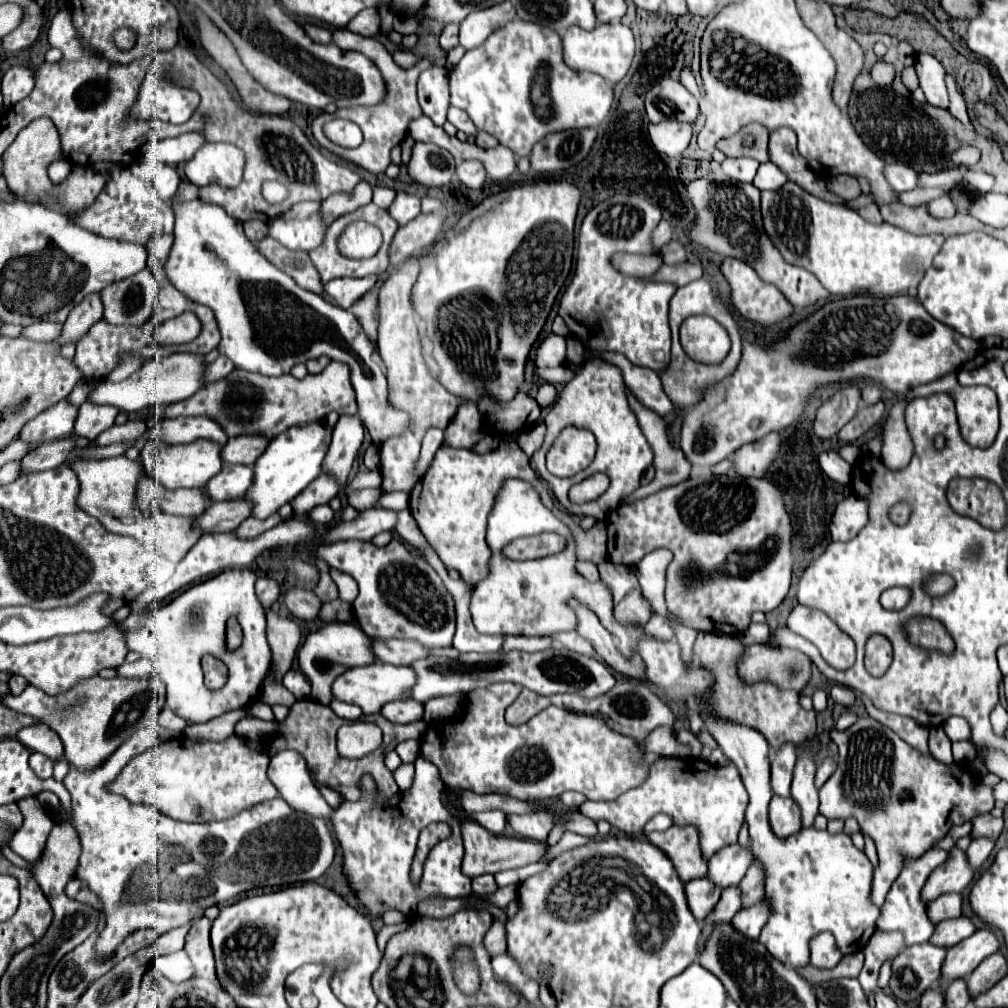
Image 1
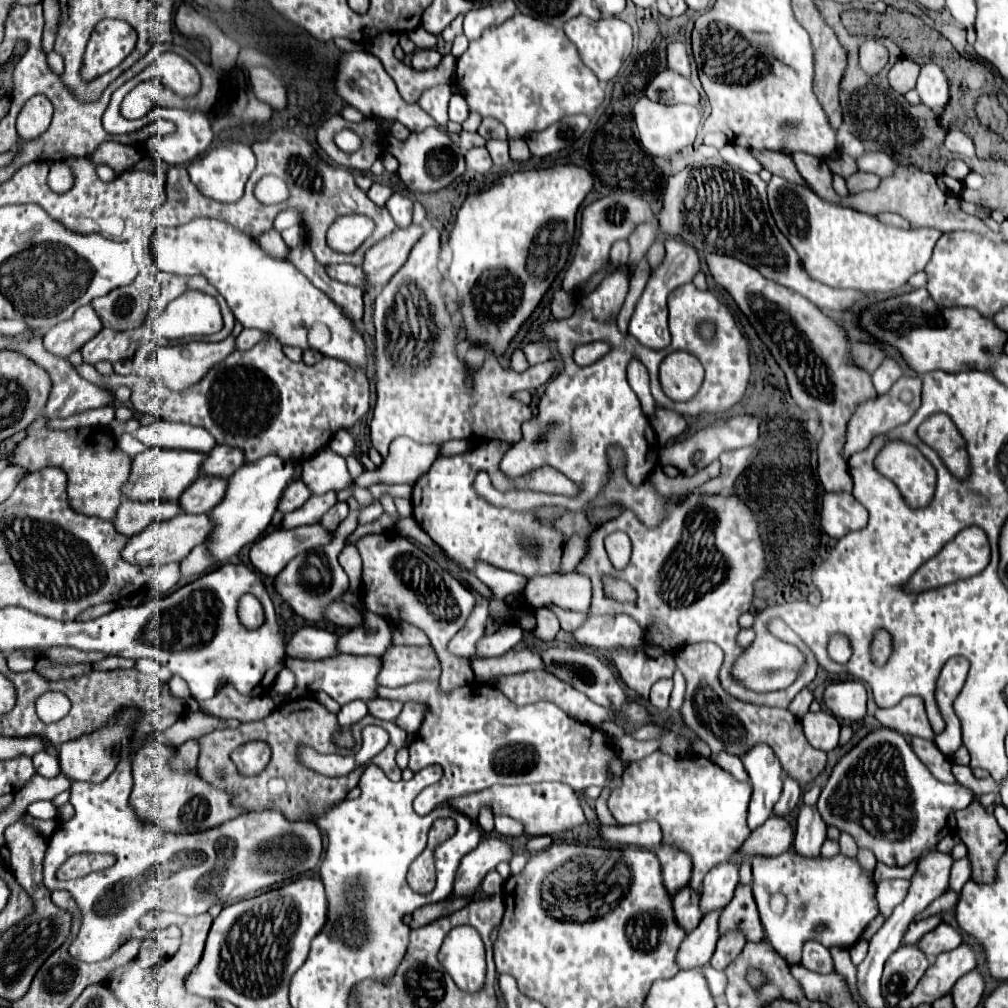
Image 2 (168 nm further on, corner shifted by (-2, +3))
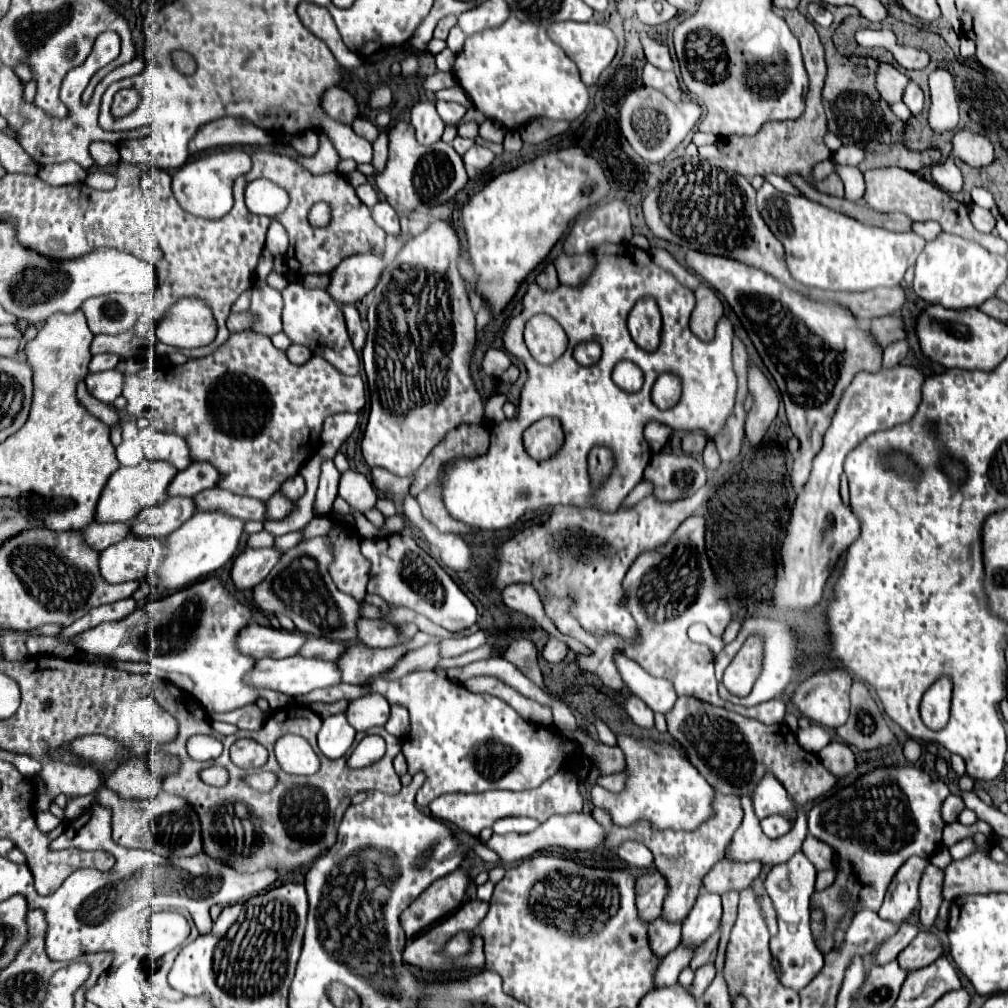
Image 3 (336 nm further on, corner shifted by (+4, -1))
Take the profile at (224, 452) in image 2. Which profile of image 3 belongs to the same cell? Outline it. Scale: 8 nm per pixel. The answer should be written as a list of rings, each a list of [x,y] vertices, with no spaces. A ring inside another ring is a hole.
[[[193,461],[187,469],[183,469],[175,475],[167,493],[169,495],[181,495],[181,497],[189,497],[189,495],[195,497],[197,493],[215,487],[219,477],[221,477],[219,471],[211,463]]]

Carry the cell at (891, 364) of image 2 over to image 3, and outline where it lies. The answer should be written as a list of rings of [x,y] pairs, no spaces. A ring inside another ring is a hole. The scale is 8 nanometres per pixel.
[[[897,341],[897,343],[891,343],[885,351],[883,351],[883,369],[893,369],[895,365],[899,365],[899,361],[907,355],[909,347],[907,347],[907,341]]]

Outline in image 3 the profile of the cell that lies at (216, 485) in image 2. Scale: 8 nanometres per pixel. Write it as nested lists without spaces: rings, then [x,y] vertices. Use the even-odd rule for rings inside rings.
[[[167,497],[157,507],[147,507],[137,515],[131,533],[137,537],[167,537],[197,511],[193,497]]]

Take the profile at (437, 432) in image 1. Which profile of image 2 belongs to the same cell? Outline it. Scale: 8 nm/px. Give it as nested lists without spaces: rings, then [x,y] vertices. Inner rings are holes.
[[[375,501],[375,503],[371,504],[368,507],[365,507],[359,517],[358,517],[358,522],[359,524],[366,524],[369,522],[372,522],[376,520],[380,515],[382,515],[384,512],[383,506],[379,501]]]

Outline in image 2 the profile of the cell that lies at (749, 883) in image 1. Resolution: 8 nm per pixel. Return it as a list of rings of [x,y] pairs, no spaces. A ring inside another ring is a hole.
[[[737,887],[735,897],[723,909],[719,917],[719,933],[725,935],[727,931],[743,931],[745,939],[759,941],[763,939],[763,927],[759,921],[759,911],[755,907],[755,899],[751,887]]]

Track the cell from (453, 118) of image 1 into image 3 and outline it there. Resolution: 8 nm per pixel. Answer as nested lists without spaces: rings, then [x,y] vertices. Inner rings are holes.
[[[437,101],[437,111],[439,111],[439,115],[441,115],[441,119],[443,119],[445,125],[457,125],[463,119],[463,115],[465,115],[467,109],[463,105],[459,105],[459,103]]]

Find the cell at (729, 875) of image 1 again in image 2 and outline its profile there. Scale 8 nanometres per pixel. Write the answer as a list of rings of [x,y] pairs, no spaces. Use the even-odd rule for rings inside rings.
[[[731,861],[711,869],[699,889],[699,909],[703,911],[703,915],[707,915],[707,911],[723,911],[723,907],[727,907],[727,903],[731,901],[737,883],[739,869]]]

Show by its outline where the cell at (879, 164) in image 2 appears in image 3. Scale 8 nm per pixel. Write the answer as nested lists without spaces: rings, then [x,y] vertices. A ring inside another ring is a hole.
[[[847,145],[847,147],[841,147],[839,151],[833,153],[833,159],[839,163],[839,165],[851,165],[851,167],[857,167],[865,161],[865,151],[861,151],[859,147],[853,147],[853,145]]]

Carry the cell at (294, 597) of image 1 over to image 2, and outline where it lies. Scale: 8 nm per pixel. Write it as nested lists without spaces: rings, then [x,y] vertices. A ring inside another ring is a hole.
[[[335,601],[329,607],[325,607],[325,617],[345,629],[355,629],[355,627],[359,627],[359,623],[363,623],[363,615],[355,607],[351,607],[343,601]]]

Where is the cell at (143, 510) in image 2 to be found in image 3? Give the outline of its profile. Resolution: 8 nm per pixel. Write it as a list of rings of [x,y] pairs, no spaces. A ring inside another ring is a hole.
[[[91,523],[83,529],[85,541],[95,547],[97,551],[103,551],[115,543],[119,543],[121,539],[125,539],[127,535],[131,535],[131,525],[129,523]]]

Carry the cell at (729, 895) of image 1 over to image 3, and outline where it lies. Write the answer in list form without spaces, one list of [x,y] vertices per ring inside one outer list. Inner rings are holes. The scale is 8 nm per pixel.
[[[681,943],[677,949],[673,949],[669,955],[665,955],[661,959],[661,965],[655,975],[655,987],[675,985],[679,973],[685,967],[689,967],[693,955],[695,955],[695,947],[691,943]]]

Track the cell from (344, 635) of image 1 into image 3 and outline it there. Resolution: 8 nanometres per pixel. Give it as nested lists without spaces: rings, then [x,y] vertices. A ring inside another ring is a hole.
[[[253,623],[245,635],[241,635],[241,651],[247,655],[253,655],[255,659],[263,657],[293,657],[299,653],[299,649],[307,643],[307,635],[299,631],[285,631],[285,629],[273,629],[273,627],[263,627]]]

